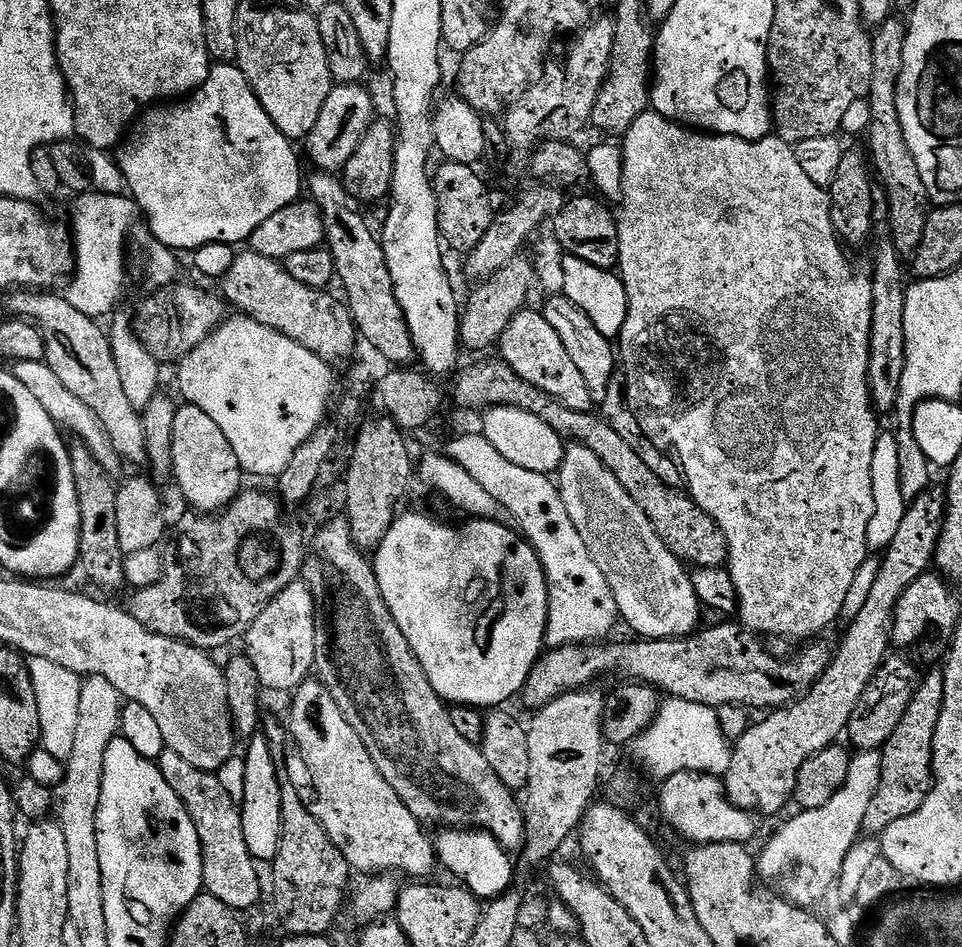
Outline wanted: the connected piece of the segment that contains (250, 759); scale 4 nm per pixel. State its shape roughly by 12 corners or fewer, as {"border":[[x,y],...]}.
{"border":[[268,738],[247,741],[242,830],[252,859],[280,845],[282,777]]}

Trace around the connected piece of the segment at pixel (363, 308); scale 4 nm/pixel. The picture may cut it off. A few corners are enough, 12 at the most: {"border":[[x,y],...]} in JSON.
{"border":[[337,173],[306,190],[348,289],[357,333],[394,366],[415,361],[381,239]]}

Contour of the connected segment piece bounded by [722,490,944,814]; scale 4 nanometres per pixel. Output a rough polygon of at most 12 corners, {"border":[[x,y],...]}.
{"border":[[944,493],[904,509],[830,666],[734,742],[724,793],[793,799],[802,762],[845,735],[890,652],[898,598],[933,567]]}

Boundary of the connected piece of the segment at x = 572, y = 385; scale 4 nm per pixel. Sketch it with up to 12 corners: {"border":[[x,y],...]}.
{"border":[[543,311],[518,313],[498,356],[562,406],[593,411]]}

